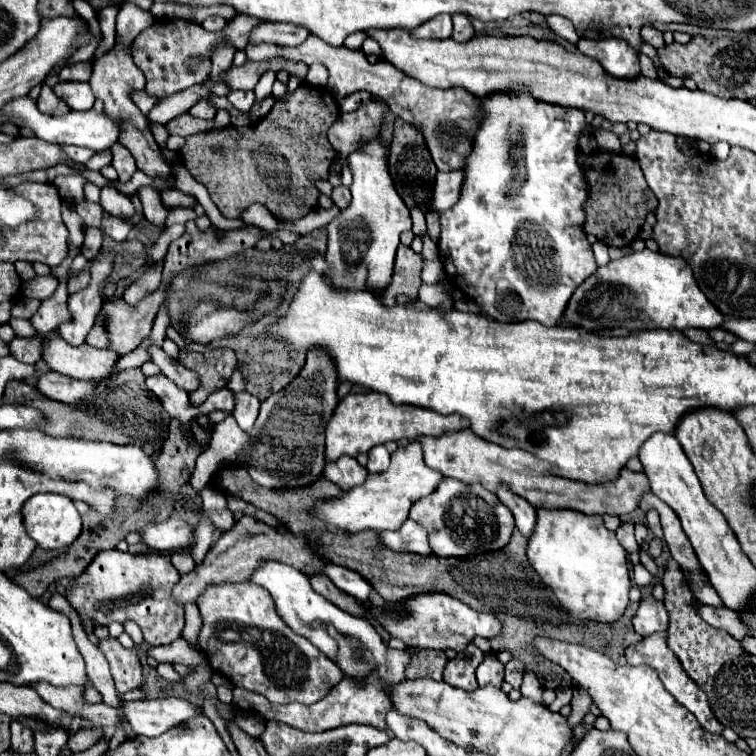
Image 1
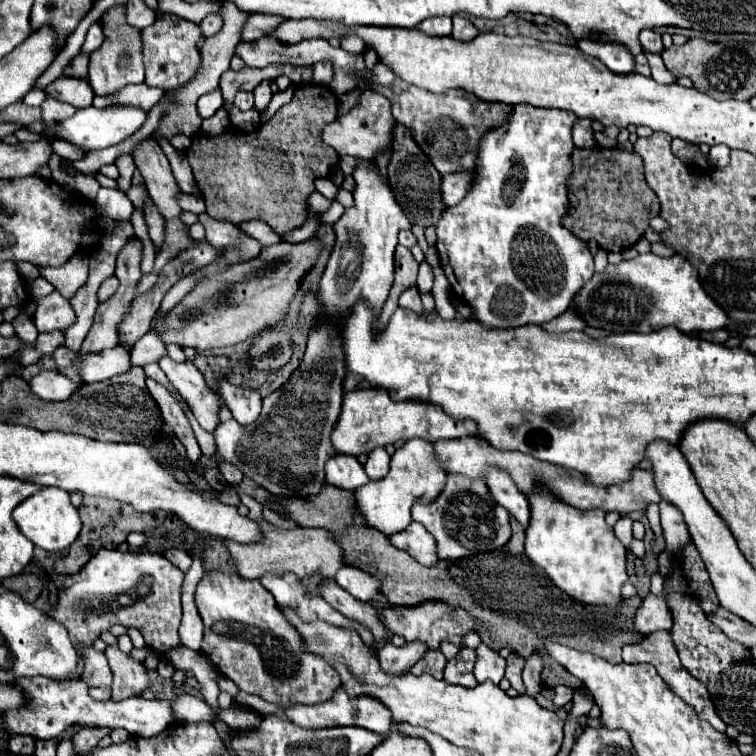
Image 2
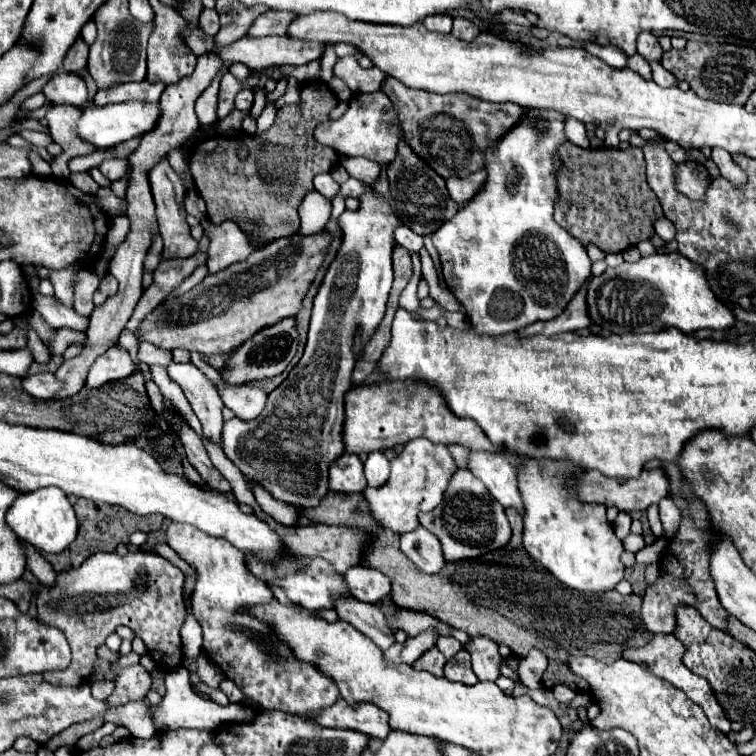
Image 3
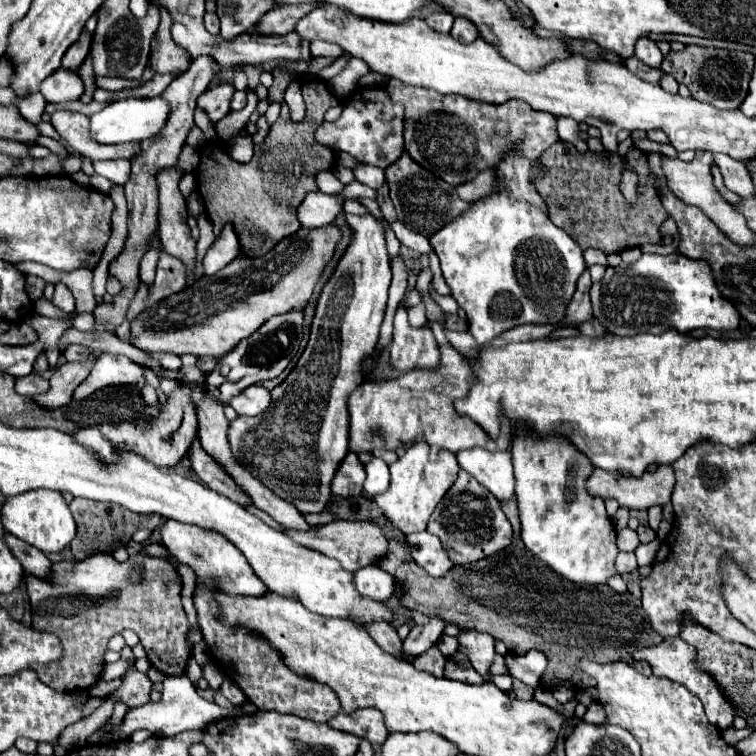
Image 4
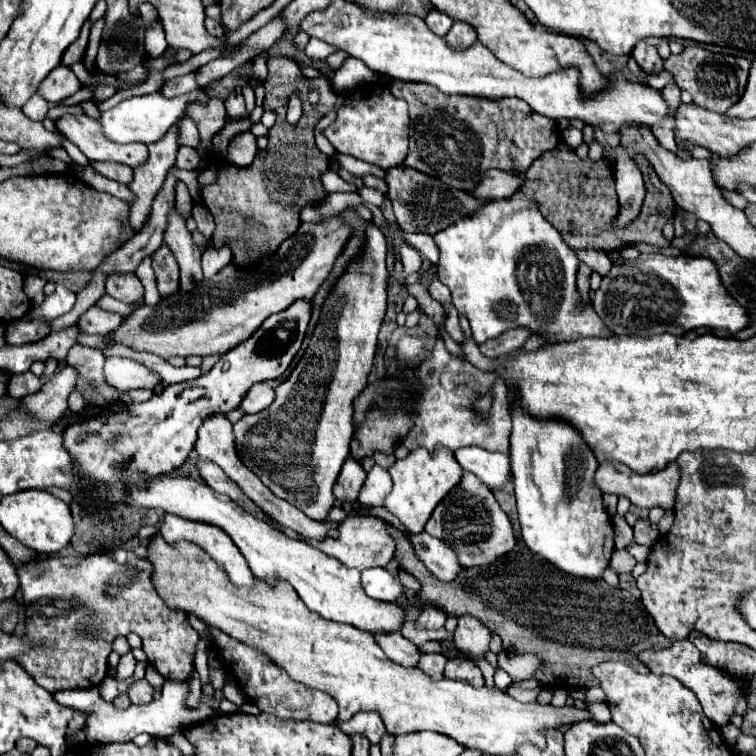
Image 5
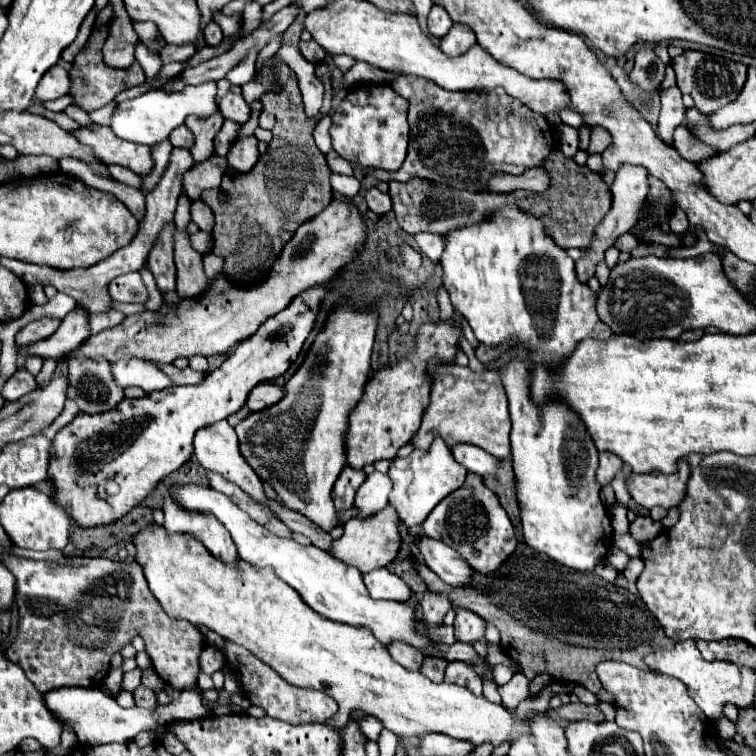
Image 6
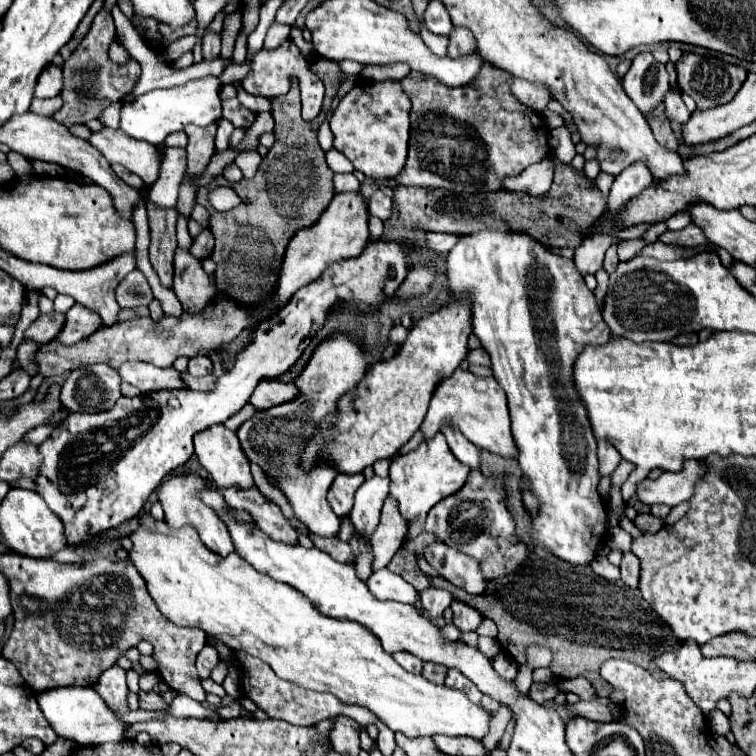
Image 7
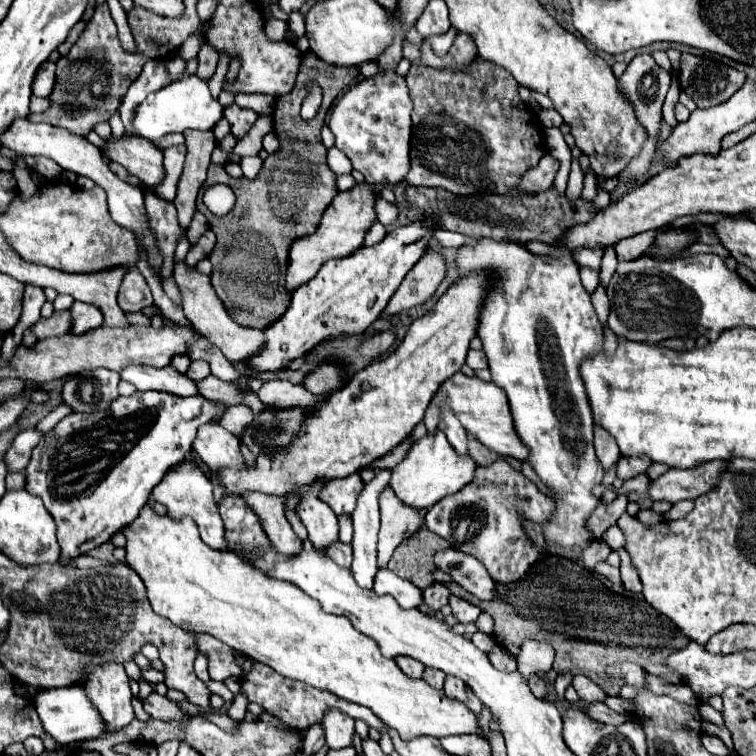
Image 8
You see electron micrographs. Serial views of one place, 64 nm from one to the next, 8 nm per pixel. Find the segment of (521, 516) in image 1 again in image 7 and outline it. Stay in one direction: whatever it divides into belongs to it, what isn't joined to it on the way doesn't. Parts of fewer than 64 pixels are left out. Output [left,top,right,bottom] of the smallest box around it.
[444,428,480,468]

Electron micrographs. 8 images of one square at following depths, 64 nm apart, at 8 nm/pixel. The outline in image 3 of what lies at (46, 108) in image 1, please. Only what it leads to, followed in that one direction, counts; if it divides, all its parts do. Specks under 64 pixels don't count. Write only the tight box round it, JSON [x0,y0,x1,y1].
[46,104,96,178]

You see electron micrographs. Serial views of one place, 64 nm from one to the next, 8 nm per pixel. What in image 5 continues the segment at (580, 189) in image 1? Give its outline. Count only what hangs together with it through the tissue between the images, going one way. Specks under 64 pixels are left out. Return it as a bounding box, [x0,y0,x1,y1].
[434,190,612,342]

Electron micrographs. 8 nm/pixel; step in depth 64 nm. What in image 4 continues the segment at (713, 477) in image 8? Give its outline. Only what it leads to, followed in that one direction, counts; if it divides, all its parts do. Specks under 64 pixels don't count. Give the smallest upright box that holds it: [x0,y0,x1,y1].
[586,466,674,510]

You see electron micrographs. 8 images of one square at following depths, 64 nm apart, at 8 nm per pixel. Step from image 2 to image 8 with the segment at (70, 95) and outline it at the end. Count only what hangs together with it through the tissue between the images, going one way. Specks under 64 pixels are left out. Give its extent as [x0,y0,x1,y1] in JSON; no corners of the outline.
[32,60,56,98]

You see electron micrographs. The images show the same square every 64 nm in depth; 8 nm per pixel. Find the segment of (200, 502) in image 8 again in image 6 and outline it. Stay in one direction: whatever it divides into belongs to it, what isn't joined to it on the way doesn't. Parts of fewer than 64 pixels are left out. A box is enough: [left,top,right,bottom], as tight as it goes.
[164,498,238,566]

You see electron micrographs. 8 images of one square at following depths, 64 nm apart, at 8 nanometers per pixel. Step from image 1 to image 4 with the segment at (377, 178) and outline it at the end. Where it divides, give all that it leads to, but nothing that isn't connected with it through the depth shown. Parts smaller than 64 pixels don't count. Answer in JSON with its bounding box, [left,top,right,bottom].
[230,212,392,514]

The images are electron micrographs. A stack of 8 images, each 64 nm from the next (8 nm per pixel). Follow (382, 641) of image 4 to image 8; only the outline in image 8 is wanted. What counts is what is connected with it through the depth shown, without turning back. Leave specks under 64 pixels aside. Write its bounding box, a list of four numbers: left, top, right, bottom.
[394,656,424,678]

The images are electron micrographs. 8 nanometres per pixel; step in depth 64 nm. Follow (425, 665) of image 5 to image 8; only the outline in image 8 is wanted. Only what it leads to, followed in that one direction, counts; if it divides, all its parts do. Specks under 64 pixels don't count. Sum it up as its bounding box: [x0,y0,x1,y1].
[422,668,446,688]

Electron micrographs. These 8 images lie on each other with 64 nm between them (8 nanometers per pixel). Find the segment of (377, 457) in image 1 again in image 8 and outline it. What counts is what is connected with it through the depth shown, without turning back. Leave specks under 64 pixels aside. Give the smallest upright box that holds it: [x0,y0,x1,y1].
[352,470,390,588]

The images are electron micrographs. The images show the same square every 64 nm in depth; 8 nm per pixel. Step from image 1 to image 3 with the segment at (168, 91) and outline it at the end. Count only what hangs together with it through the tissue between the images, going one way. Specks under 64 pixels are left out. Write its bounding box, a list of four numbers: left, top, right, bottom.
[148,4,292,84]

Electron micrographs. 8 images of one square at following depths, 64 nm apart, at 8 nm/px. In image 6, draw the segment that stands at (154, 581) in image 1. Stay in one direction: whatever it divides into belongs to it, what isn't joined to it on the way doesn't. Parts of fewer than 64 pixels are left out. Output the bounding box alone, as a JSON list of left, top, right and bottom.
[2,554,204,692]

